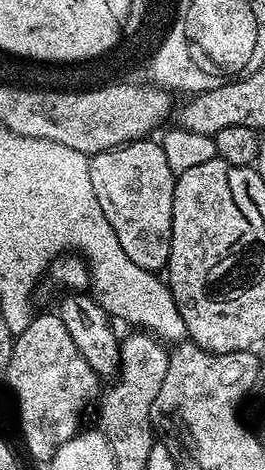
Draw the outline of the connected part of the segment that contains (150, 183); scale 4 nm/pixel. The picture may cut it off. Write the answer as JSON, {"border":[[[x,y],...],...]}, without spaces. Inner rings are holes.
{"border":[[[153,138],[129,142],[125,146],[92,155],[89,167],[95,198],[108,223],[115,229],[123,252],[139,268],[162,271],[169,263],[176,182],[162,143]]]}

